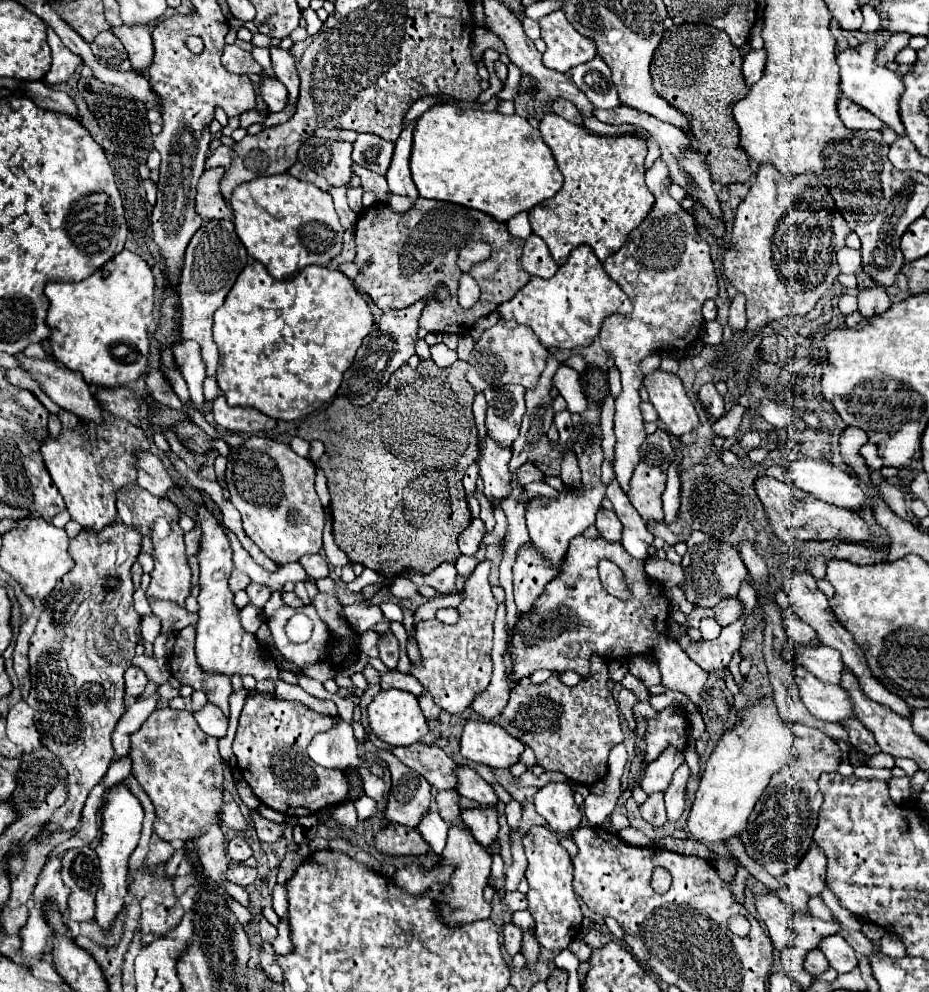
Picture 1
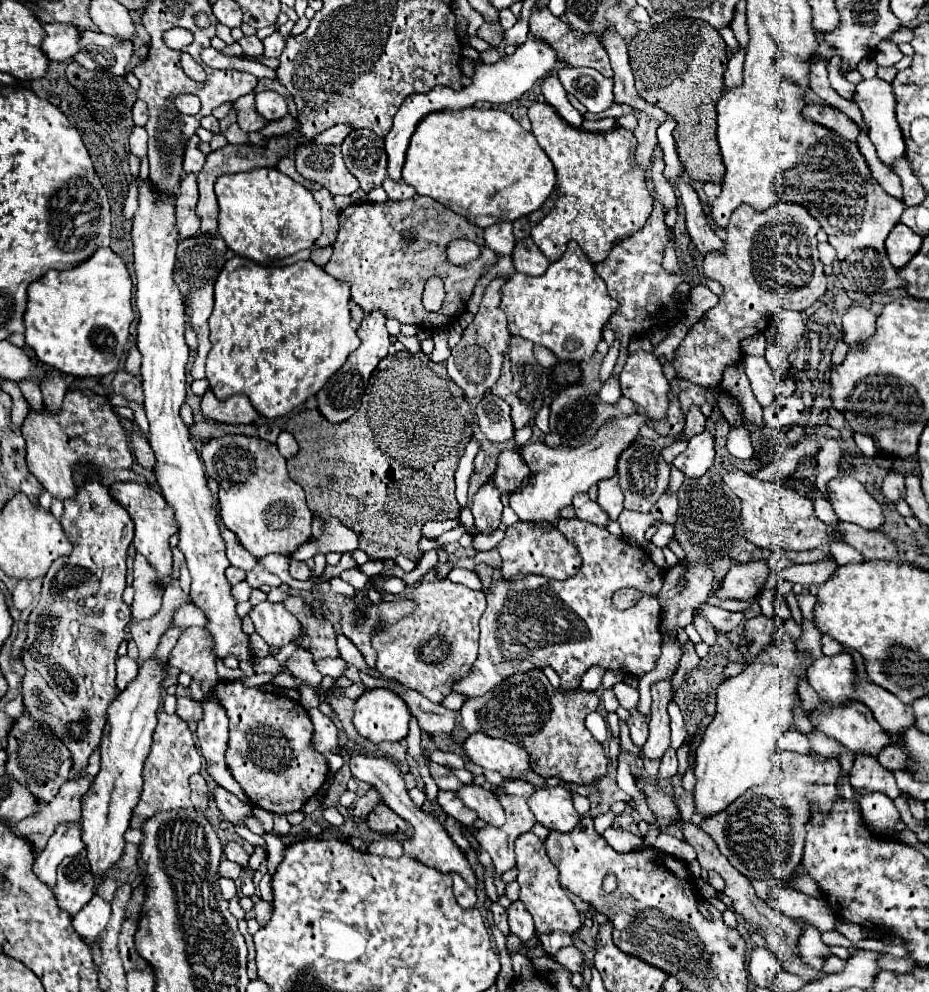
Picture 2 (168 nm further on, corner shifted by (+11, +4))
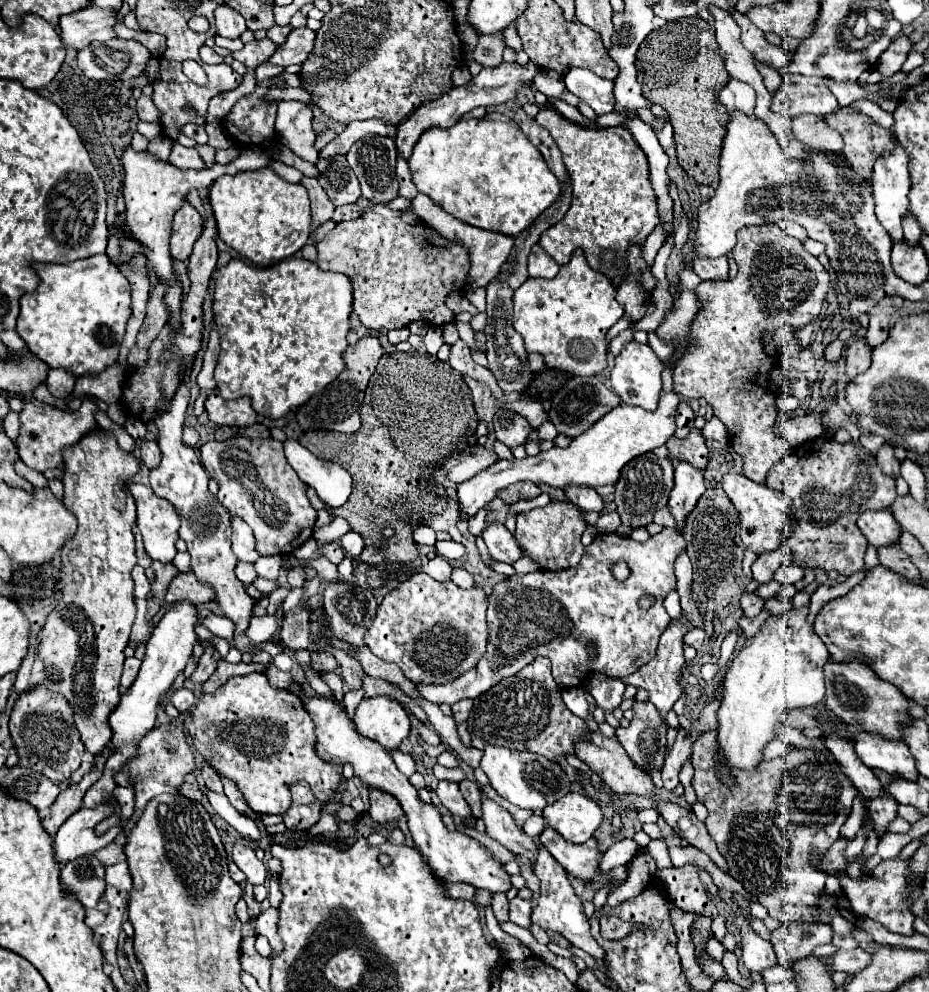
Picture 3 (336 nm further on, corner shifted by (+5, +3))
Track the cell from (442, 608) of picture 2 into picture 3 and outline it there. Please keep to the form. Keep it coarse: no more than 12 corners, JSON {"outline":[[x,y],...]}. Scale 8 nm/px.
{"outline":[[418,573],[364,641],[412,683],[484,655],[488,597]]}

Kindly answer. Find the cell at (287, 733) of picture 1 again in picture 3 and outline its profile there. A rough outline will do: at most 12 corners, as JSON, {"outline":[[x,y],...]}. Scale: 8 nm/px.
{"outline":[[264,673],[202,693],[184,719],[248,807],[282,815],[288,785],[328,803],[342,765],[314,749],[300,697]]}

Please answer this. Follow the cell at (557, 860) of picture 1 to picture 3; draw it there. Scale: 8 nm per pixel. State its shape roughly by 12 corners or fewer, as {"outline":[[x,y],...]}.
{"outline":[[540,845],[532,923],[566,937],[594,959],[604,949],[590,935],[582,901],[566,871]]}

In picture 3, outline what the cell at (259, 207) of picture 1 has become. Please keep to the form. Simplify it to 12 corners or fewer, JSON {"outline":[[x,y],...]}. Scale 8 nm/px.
{"outline":[[272,169],[210,187],[218,237],[260,267],[308,241],[304,185]]}

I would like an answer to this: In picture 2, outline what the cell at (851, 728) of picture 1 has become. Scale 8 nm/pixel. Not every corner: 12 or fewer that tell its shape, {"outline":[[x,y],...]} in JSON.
{"outline":[[854,754],[854,790],[900,794],[894,772],[870,754]]}

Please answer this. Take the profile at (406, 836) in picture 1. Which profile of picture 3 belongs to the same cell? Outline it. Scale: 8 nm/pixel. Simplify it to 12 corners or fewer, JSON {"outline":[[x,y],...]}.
{"outline":[[370,789],[370,817],[376,823],[404,815],[398,799]]}

